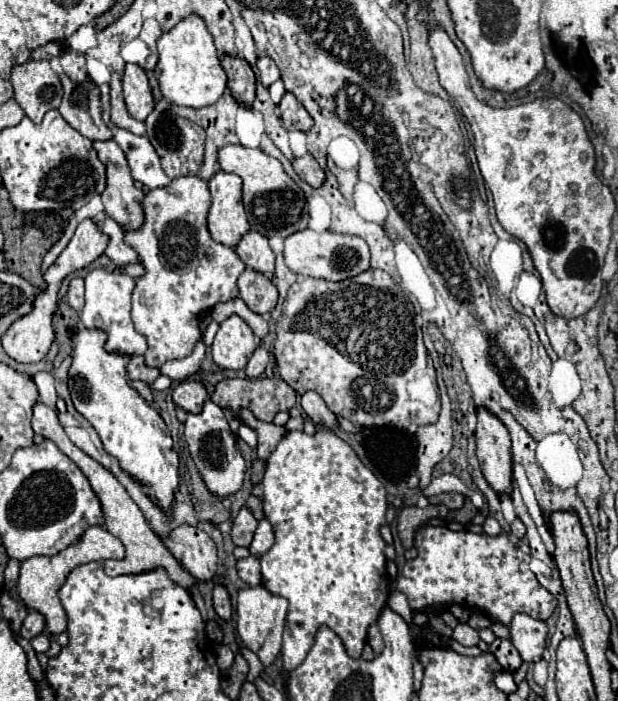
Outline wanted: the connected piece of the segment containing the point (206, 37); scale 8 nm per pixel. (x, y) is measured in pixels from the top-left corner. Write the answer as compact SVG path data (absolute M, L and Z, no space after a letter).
M193 14L181 20L171 30L163 32L157 40L159 50L159 62L155 68L155 76L159 80L163 96L177 106L191 106L191 108L203 108L215 104L223 90L227 88L227 74L221 68L213 36L207 32L205 22Z

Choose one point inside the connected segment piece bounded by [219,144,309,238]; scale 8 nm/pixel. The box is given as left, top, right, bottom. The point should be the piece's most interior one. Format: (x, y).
(275, 205)

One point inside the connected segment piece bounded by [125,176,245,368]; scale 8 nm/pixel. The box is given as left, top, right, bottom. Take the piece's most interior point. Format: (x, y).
(186, 271)

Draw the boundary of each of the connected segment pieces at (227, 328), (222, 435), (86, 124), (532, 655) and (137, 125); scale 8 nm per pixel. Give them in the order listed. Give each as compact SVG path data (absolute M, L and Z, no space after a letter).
M229 316L219 324L211 350L213 360L219 368L243 370L257 346L259 338L255 342L253 330L239 316Z
M207 400L199 414L187 414L185 440L189 444L189 452L195 460L195 466L201 472L201 476L211 492L215 492L217 496L227 496L227 494L237 492L243 486L245 460L237 452L237 440L235 440L233 432L229 430L223 410L215 402Z
M61 74L63 82L63 102L59 106L59 114L83 136L89 140L111 140L111 130L101 118L101 92L97 84L89 80L83 84L73 84L65 74Z
M515 614L511 622L511 642L519 650L523 662L535 664L543 658L547 646L547 624L529 614Z
M115 72L111 76L111 122L119 128L125 128L133 134L145 134L145 124L131 118L123 100L123 90L121 90L121 74Z

